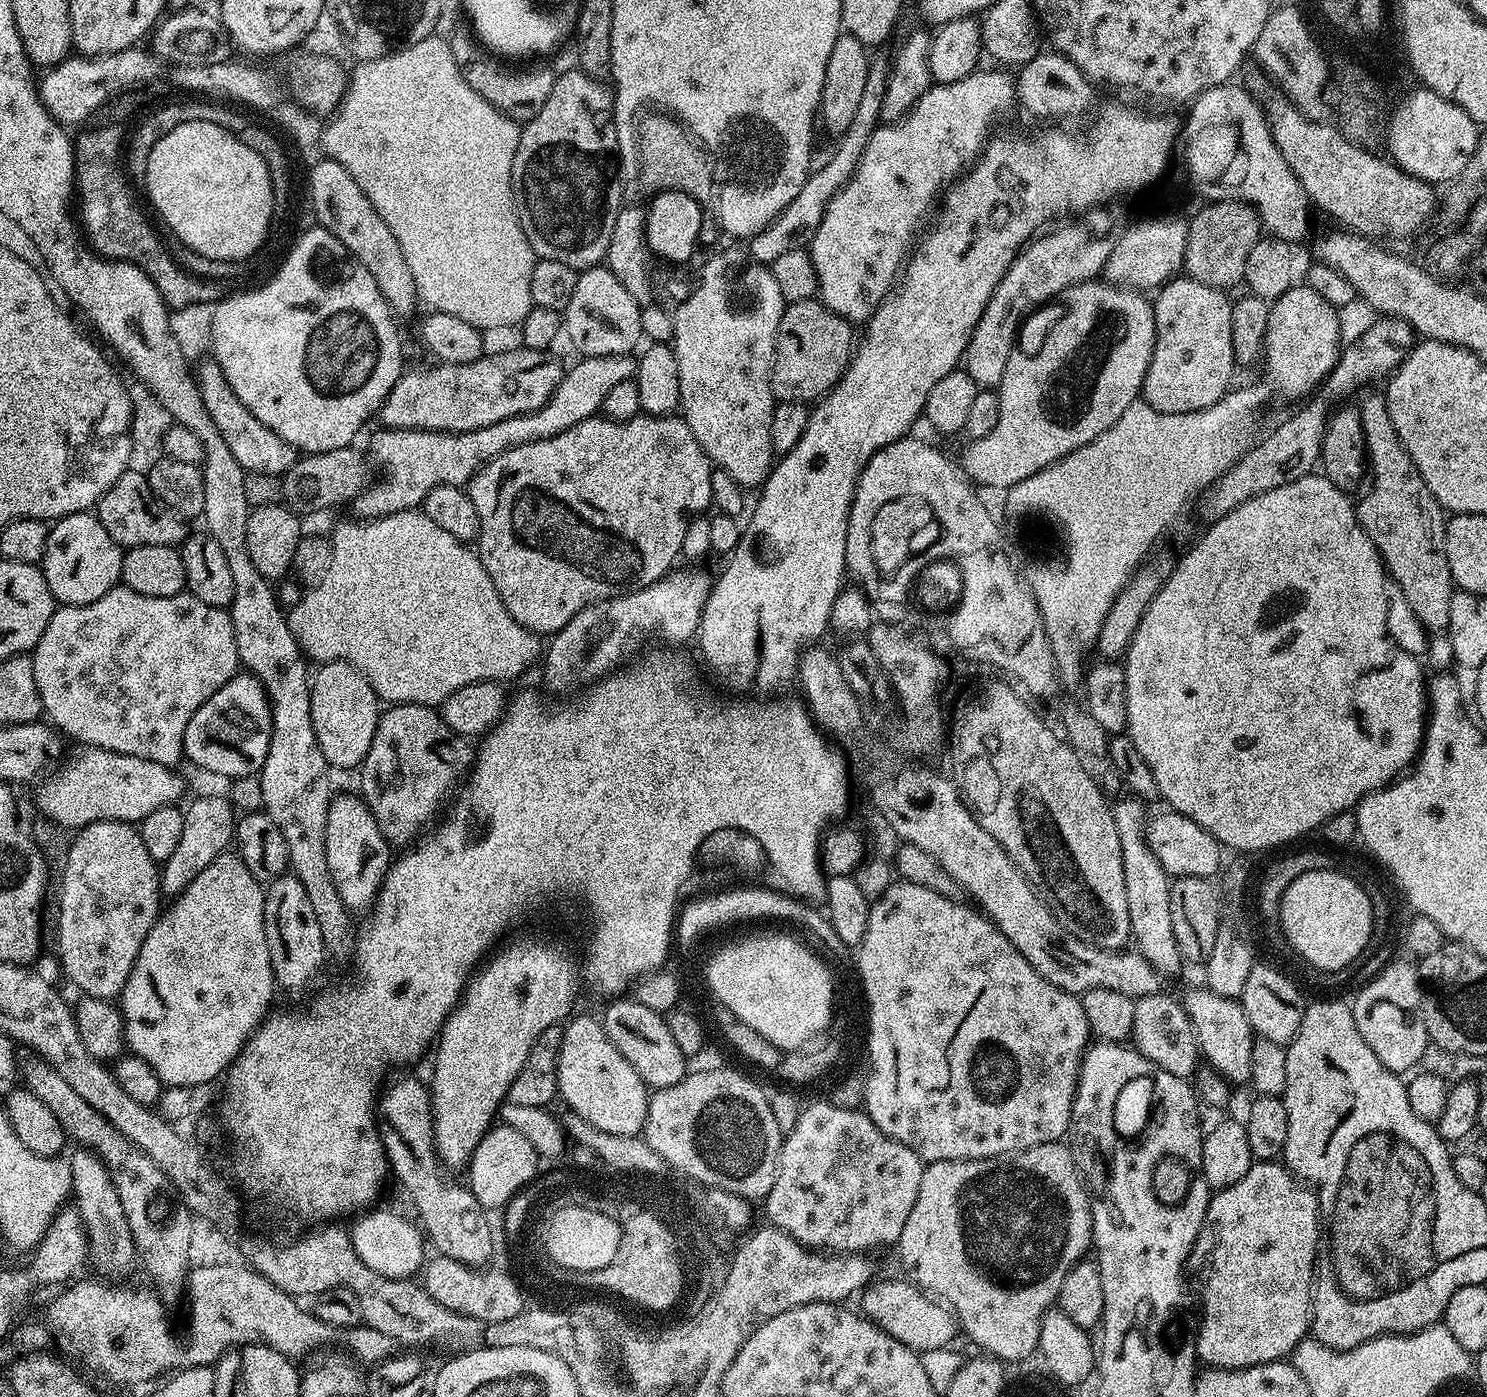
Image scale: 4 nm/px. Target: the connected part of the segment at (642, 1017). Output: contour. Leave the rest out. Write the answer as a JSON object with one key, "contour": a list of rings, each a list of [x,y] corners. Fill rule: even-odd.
{"contour":[[[616,998],[602,1015],[602,1023],[610,1042],[618,1046],[618,1054],[638,1070],[638,1078],[642,1078],[649,1089],[674,1086],[686,1075],[686,1057],[674,1042],[674,1034],[670,1034],[667,1019],[661,1013],[650,1010],[650,1006],[642,1006],[634,998]]]}

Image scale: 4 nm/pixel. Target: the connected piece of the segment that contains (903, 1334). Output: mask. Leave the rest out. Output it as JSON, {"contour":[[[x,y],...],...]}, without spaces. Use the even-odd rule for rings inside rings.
{"contour":[[[877,1279],[869,1284],[859,1297],[859,1300],[861,1299],[858,1305],[859,1311],[893,1340],[902,1342],[917,1354],[926,1350],[949,1347],[958,1336],[958,1321],[955,1315],[939,1299],[933,1298],[924,1289],[916,1287],[911,1280],[899,1279]]]}

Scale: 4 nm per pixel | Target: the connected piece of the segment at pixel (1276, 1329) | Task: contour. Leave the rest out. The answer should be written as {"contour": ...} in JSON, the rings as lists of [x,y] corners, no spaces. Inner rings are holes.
{"contour":[[[1256,1162],[1234,1186],[1221,1188],[1209,1199],[1206,1218],[1202,1230],[1188,1255],[1187,1271],[1196,1279],[1196,1292],[1200,1295],[1200,1332],[1195,1333],[1196,1355],[1205,1360],[1208,1368],[1249,1368],[1259,1364],[1269,1364],[1275,1360],[1291,1357],[1292,1351],[1309,1335],[1312,1322],[1312,1290],[1316,1258],[1322,1247],[1322,1217],[1317,1193],[1309,1185],[1299,1181],[1280,1162]]]}

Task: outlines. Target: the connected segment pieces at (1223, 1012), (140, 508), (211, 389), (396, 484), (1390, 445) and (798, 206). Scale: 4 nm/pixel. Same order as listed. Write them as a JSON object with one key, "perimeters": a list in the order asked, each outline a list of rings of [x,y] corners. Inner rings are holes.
{"perimeters":[[[[1207,986],[1192,988],[1182,1003],[1200,1041],[1201,1057],[1229,1085],[1247,1085],[1252,1078],[1252,1042],[1254,1033],[1239,999],[1214,994]]],[[[143,471],[123,472],[118,482],[114,482],[114,486],[110,486],[106,494],[102,494],[94,509],[94,515],[102,522],[102,526],[106,526],[106,534],[110,534],[110,538],[114,538],[114,542],[124,550],[138,546],[174,548],[183,545],[190,535],[189,521],[153,494]]],[[[207,358],[200,365],[195,365],[194,375],[196,385],[200,387],[202,402],[206,402],[206,410],[210,410],[210,418],[214,418],[214,426],[218,426],[218,434],[222,434],[222,442],[230,446],[234,458],[238,458],[238,466],[242,466],[245,473],[270,474],[283,477],[284,473],[294,466],[298,459],[297,449],[292,448],[290,442],[286,442],[254,416],[230,390],[226,378],[222,374],[222,366],[214,358]]],[[[628,354],[585,356],[577,361],[572,369],[569,367],[565,371],[547,404],[533,412],[494,422],[494,426],[469,432],[435,432],[425,428],[380,430],[372,440],[372,452],[376,455],[377,466],[384,471],[384,480],[369,483],[364,491],[359,492],[350,505],[351,511],[356,511],[353,513],[357,517],[375,520],[377,516],[419,509],[426,494],[438,486],[467,485],[498,454],[526,442],[554,438],[554,434],[562,434],[570,430],[570,426],[578,426],[578,422],[597,415],[604,407],[606,394],[610,394],[618,382],[633,379],[637,365]]],[[[1380,390],[1369,391],[1367,393],[1369,396],[1358,404],[1366,454],[1370,459],[1372,485],[1369,486],[1368,493],[1361,498],[1360,504],[1358,500],[1355,505],[1356,517],[1380,552],[1387,575],[1394,581],[1395,587],[1397,584],[1404,591],[1413,614],[1420,619],[1421,626],[1428,631],[1429,665],[1427,664],[1427,667],[1429,669],[1432,667],[1433,673],[1440,674],[1451,669],[1448,667],[1453,667],[1454,664],[1454,646],[1450,644],[1450,602],[1454,585],[1450,574],[1450,562],[1446,558],[1446,530],[1448,529],[1446,509],[1436,501],[1434,494],[1426,486],[1418,466],[1414,466],[1410,454],[1402,446],[1398,438],[1398,430],[1394,430],[1394,422],[1390,422],[1387,395],[1383,391],[1376,391]]],[[[873,55],[868,62],[868,77],[866,87],[862,93],[862,103],[858,106],[858,111],[854,122],[850,122],[848,129],[843,136],[835,141],[834,158],[826,165],[824,170],[817,172],[809,171],[806,182],[802,182],[802,190],[798,190],[797,196],[790,201],[790,206],[774,218],[763,228],[757,236],[751,237],[750,254],[759,264],[769,266],[774,263],[786,250],[804,248],[814,238],[818,226],[822,226],[822,218],[830,206],[834,197],[852,181],[852,176],[858,170],[862,162],[862,154],[866,154],[866,146],[874,134],[874,130],[881,123],[880,111],[882,110],[882,98],[886,94],[886,84],[888,82],[888,69],[890,67],[889,57]]]]}

